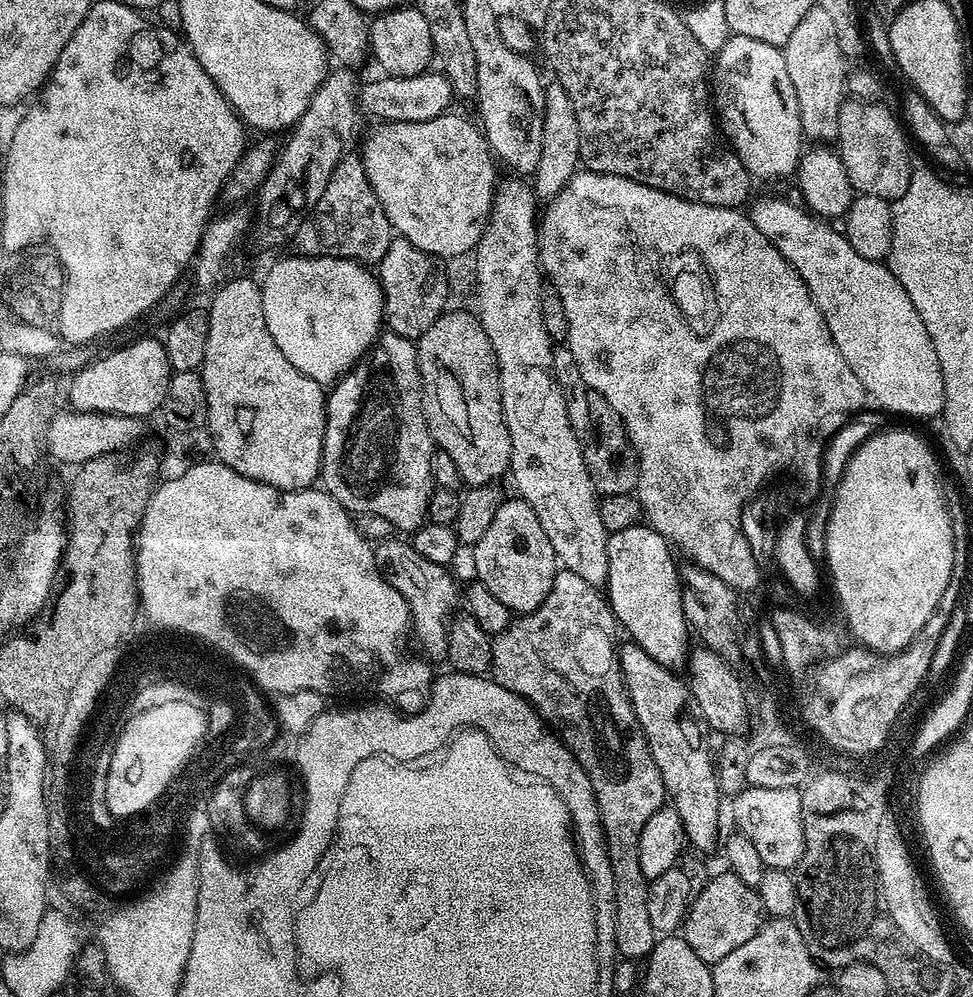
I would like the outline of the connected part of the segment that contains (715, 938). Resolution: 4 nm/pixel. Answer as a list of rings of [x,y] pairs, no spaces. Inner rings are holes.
[[[732,871],[723,872],[721,876],[713,875],[704,889],[693,895],[682,925],[682,935],[690,950],[709,966],[716,965],[732,950],[754,938],[766,920],[757,889],[742,882]]]

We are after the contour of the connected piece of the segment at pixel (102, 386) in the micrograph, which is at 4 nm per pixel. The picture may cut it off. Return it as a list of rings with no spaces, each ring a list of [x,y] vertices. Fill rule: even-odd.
[[[144,336],[133,344],[124,344],[104,357],[93,359],[81,372],[71,377],[68,400],[78,412],[101,412],[119,416],[139,416],[159,413],[168,381],[174,373],[166,358],[163,339]]]

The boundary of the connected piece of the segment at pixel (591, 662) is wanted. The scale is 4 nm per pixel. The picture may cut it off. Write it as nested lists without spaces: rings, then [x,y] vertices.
[[[560,570],[554,578],[554,586],[550,586],[550,594],[546,594],[546,602],[542,602],[538,610],[517,615],[505,632],[495,636],[490,672],[506,690],[521,696],[540,713],[541,720],[555,729],[574,758],[578,758],[582,770],[586,770],[586,778],[590,778],[590,786],[594,786],[594,798],[598,798],[608,857],[614,870],[616,951],[625,960],[640,962],[652,953],[658,934],[650,926],[646,907],[650,882],[638,866],[638,838],[642,838],[642,826],[646,826],[650,814],[665,807],[666,789],[624,688],[618,644],[612,641],[615,632],[618,632],[616,616],[605,593],[597,585],[578,578],[578,574]]]

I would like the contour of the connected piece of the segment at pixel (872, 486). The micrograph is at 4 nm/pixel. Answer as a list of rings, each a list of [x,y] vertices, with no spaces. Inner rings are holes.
[[[892,428],[889,432],[878,430],[850,458],[850,462],[844,467],[844,473],[839,484],[834,489],[834,495],[830,500],[828,513],[828,529],[826,530],[826,550],[824,560],[828,564],[828,572],[832,575],[832,584],[836,587],[836,600],[840,603],[840,612],[852,631],[853,641],[861,645],[869,646],[871,651],[877,654],[891,654],[901,652],[902,649],[916,637],[918,630],[926,626],[926,618],[934,614],[934,606],[945,592],[954,571],[954,531],[951,529],[951,516],[948,513],[946,498],[944,497],[944,485],[940,478],[940,464],[932,453],[932,448],[916,432],[907,432],[904,428]]]

